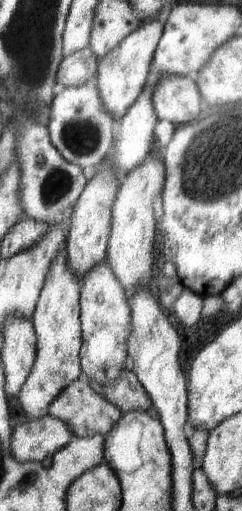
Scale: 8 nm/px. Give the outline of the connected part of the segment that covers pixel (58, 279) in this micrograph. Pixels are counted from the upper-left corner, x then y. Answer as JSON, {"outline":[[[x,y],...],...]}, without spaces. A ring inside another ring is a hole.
{"outline":[[[65,246],[49,265],[38,306],[31,316],[35,332],[40,332],[40,356],[36,356],[36,368],[32,367],[32,380],[24,383],[24,392],[19,392],[21,402],[28,420],[35,421],[50,414],[50,406],[63,390],[82,374],[80,349],[82,331],[80,320],[80,277],[75,275],[67,261]]]}

